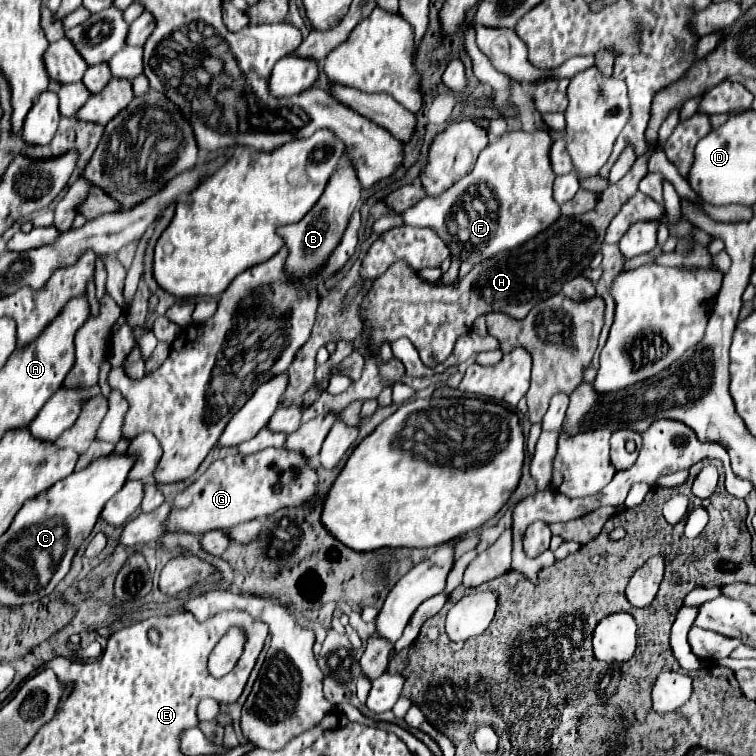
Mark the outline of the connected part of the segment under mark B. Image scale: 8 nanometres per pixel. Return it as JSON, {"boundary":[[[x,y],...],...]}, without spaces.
{"boundary":[[[344,163],[330,177],[328,187],[324,189],[320,201],[310,209],[310,213],[304,219],[300,219],[298,223],[284,225],[278,229],[278,235],[286,241],[286,247],[290,249],[290,255],[286,261],[286,271],[292,277],[296,277],[296,279],[308,277],[308,275],[316,273],[328,261],[328,255],[336,249],[336,243],[340,243],[342,233],[348,225],[348,219],[360,201],[360,193],[362,193],[362,187],[360,187],[354,165]]]}

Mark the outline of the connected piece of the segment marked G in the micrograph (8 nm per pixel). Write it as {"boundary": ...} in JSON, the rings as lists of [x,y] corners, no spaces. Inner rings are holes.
{"boundary":[[[264,449],[254,455],[228,455],[214,461],[204,475],[180,491],[172,499],[164,533],[202,535],[214,529],[230,529],[234,525],[264,519],[282,507],[308,503],[318,487],[316,471],[300,453],[288,449]]]}

